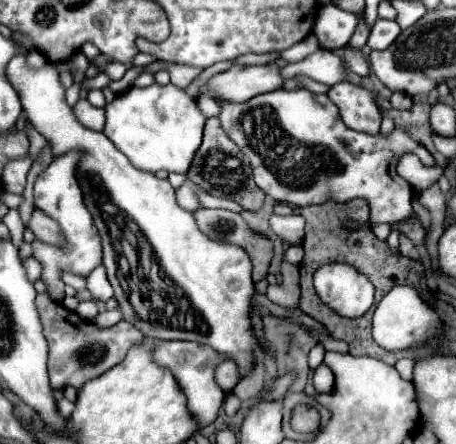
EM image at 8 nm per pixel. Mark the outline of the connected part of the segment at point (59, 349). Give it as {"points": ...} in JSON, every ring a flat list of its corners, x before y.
{"points":[[46,293,36,297,36,307,40,313,40,321,44,325,44,335,50,345,48,375,50,375,50,385,54,389,64,389,64,387,80,389,88,379,100,377,104,371,118,365,124,359,130,345,144,339,140,329,132,327,132,323,128,323,128,321,120,321,120,323,116,323,112,327,104,327,104,329,96,327,94,323,84,321,74,311,52,301,50,295,46,295]]}

